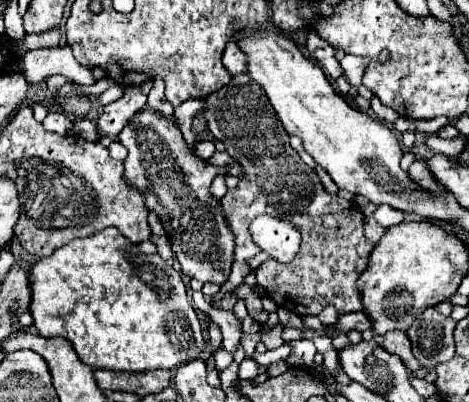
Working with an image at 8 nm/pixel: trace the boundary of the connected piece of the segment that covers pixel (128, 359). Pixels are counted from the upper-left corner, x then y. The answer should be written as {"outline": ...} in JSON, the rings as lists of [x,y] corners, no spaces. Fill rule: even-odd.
{"outline":[[[107,227],[85,239],[73,239],[53,251],[51,257],[43,257],[31,265],[31,315],[41,337],[61,335],[73,345],[79,359],[95,369],[175,369],[185,361],[199,359],[207,347],[181,273],[169,267],[159,255],[141,253],[139,247],[125,239],[115,227]],[[171,323],[173,341],[167,329]]]}

